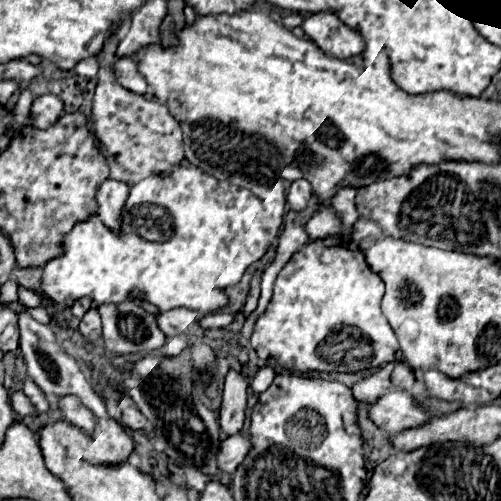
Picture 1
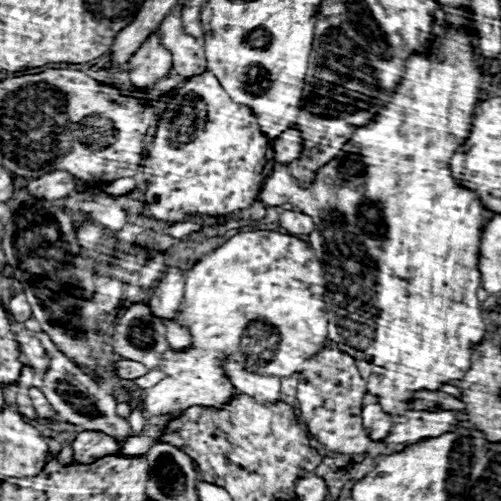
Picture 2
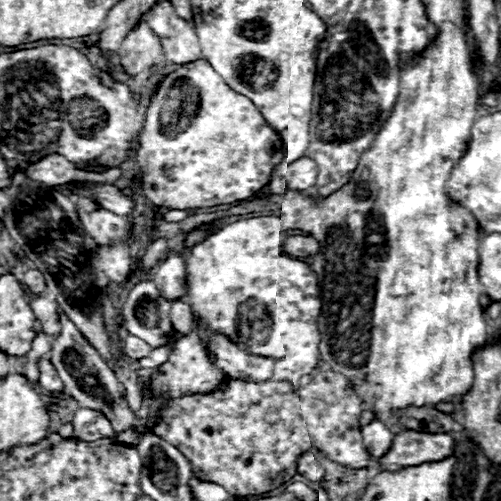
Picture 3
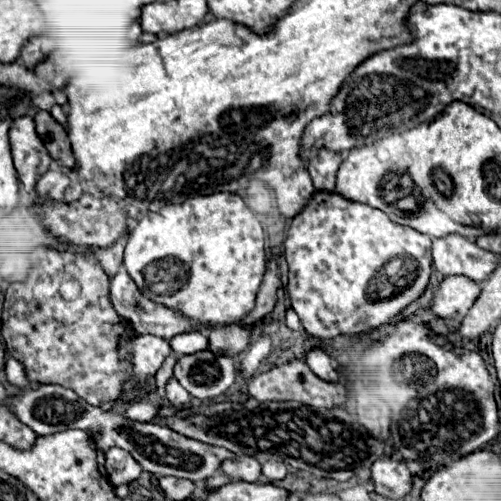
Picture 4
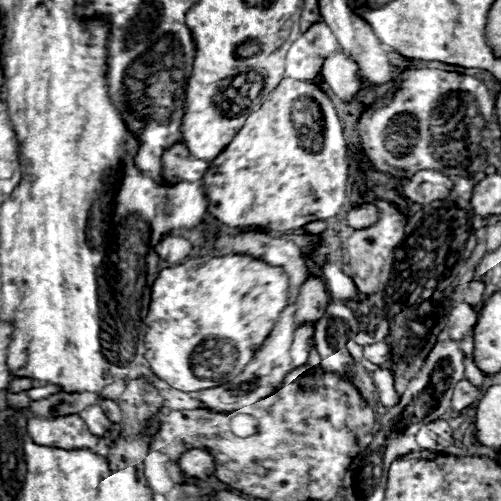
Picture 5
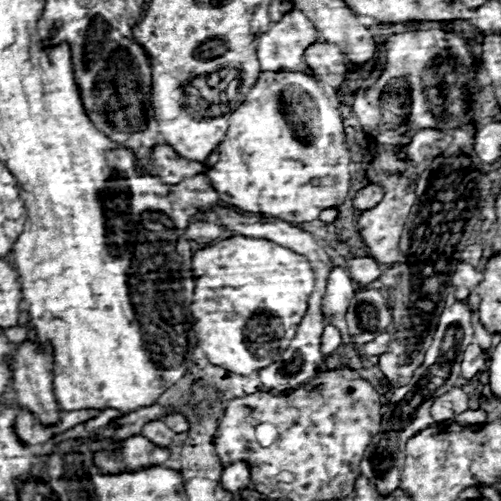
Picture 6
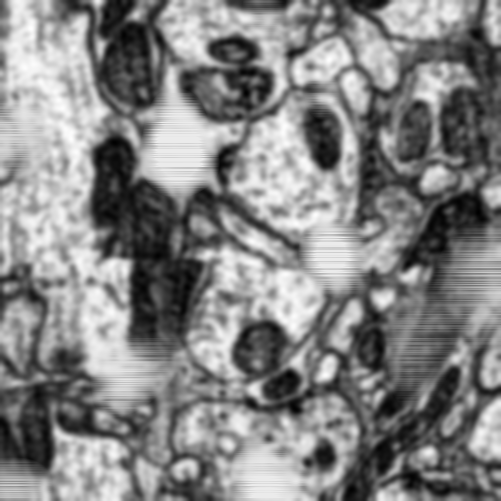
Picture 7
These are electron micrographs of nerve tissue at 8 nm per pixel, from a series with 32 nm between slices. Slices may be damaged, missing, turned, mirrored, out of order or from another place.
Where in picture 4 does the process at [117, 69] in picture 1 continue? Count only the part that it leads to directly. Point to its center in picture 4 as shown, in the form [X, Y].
[50, 187]

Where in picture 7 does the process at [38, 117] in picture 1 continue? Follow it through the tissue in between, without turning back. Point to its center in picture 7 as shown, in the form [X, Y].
[185, 472]

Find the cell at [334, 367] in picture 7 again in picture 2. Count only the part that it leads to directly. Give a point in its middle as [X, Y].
[177, 338]

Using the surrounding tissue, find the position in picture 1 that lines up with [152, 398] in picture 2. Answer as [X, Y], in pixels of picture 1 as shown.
[63, 295]

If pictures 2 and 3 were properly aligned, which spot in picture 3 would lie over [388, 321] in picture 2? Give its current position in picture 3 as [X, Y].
[385, 337]

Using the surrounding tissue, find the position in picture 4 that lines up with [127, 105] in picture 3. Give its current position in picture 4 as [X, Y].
[410, 325]

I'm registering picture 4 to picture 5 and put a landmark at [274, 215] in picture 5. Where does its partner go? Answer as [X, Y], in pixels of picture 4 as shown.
[299, 279]

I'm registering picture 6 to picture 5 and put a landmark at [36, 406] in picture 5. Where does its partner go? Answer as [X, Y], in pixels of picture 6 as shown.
[94, 437]

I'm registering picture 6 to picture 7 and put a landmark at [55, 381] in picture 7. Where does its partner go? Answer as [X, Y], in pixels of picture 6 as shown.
[84, 419]

